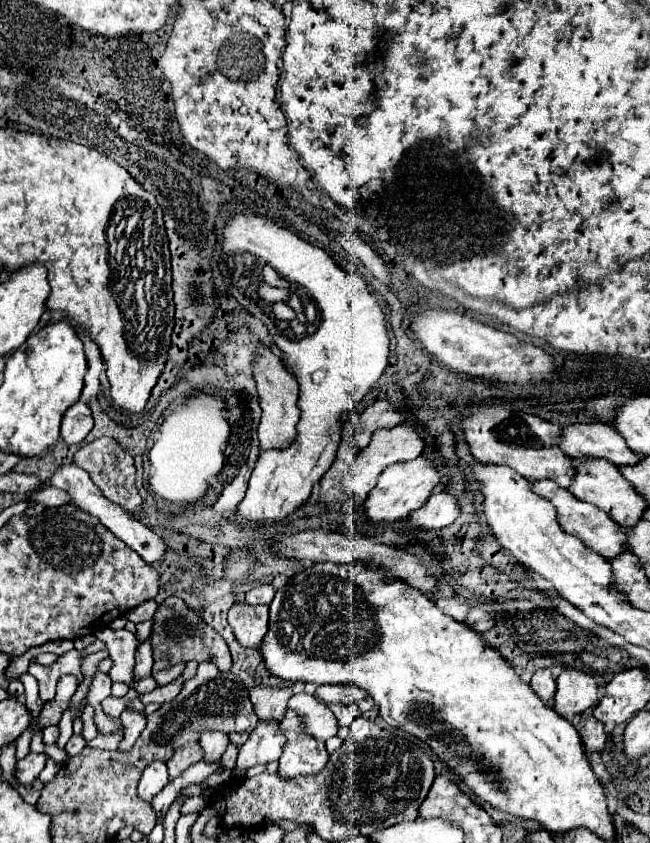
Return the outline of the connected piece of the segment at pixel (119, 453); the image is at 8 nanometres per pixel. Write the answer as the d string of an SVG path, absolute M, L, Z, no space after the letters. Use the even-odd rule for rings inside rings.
M98 438L90 444L84 444L74 454L74 462L76 462L76 466L84 468L90 474L90 478L96 482L96 486L102 490L102 494L108 500L112 500L120 506L126 506L126 510L130 510L130 514L136 514L136 518L140 518L138 510L140 510L142 498L138 496L136 486L134 486L134 476L136 476L134 458L114 438Z

